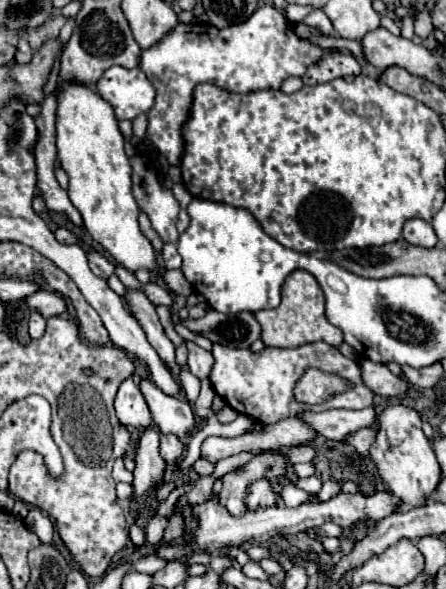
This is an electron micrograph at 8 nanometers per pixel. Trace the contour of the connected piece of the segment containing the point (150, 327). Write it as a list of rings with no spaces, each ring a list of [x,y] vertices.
[[[134,289],[134,291],[128,293],[128,305],[130,305],[130,313],[138,319],[138,323],[140,323],[142,329],[146,331],[148,343],[156,349],[156,353],[160,355],[160,359],[168,365],[170,373],[172,373],[174,377],[178,377],[178,375],[180,375],[180,365],[176,363],[176,357],[174,357],[174,345],[172,345],[170,339],[164,335],[154,305],[152,305],[152,303],[146,299],[146,295],[144,295],[142,291],[138,291],[138,289]]]

